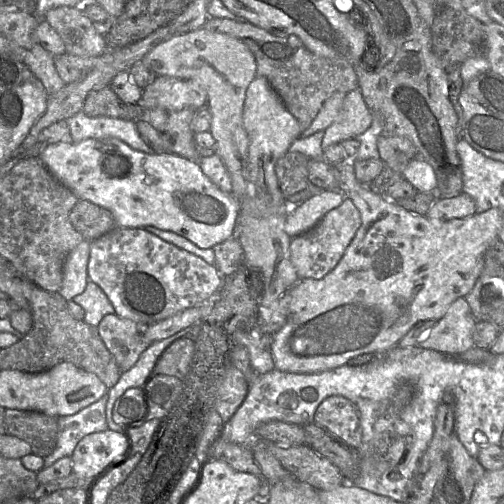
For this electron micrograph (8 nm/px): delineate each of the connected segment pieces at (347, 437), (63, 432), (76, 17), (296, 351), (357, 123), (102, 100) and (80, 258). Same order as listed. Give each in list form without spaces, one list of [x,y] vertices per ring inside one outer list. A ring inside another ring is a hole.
[[[329,396],[318,406],[313,423],[358,448],[362,442],[362,426],[358,411],[349,399]]]
[[[107,394],[75,414],[57,417],[57,444],[54,451],[44,457],[45,467],[60,458],[71,457],[78,442],[86,435],[109,429],[106,404]]]
[[[68,6],[52,8],[44,19],[60,34],[67,53],[94,57],[110,49],[106,37],[96,31],[83,9]]]
[[[345,159],[333,167],[338,171],[338,191],[343,194],[345,198],[352,200],[359,210],[361,226],[357,230],[341,260],[332,271],[321,279],[298,280],[298,282],[288,290],[290,293],[290,305],[287,320],[285,325],[273,335],[270,350],[274,367],[281,372],[316,374],[346,365],[352,359],[362,354],[372,353],[384,355],[388,350],[397,346],[399,341],[416,323],[425,320],[438,321],[447,313],[452,302],[458,298],[465,297],[473,289],[484,268],[485,252],[490,244],[499,238],[499,232],[502,228],[503,214],[498,208],[491,208],[487,211],[475,213],[460,219],[431,219],[426,215],[414,214],[405,210],[384,195],[371,191],[368,185],[360,183],[355,177],[353,161],[351,159]]]
[[[360,90],[348,92],[337,119],[323,132],[322,148],[356,138],[369,128],[373,114],[367,107]]]
[[[108,85],[88,95],[83,112],[90,117],[107,116],[138,121],[143,119],[144,110],[139,104],[122,101]]]
[[[84,240],[66,257],[63,265],[63,282],[59,295],[67,302],[81,294],[87,285],[87,266],[91,241]]]

